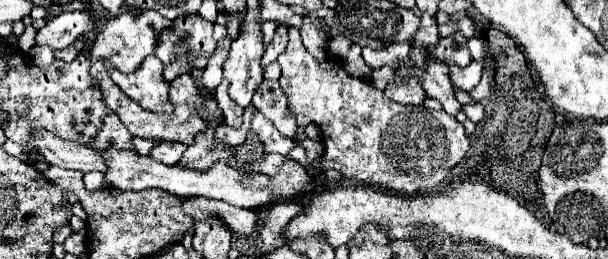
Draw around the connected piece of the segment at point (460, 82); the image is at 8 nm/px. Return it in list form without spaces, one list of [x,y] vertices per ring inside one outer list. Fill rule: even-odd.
[[[473,60],[469,66],[459,68],[459,66],[449,66],[449,78],[451,78],[451,86],[455,90],[465,90],[471,92],[479,80],[481,80],[481,62]]]

